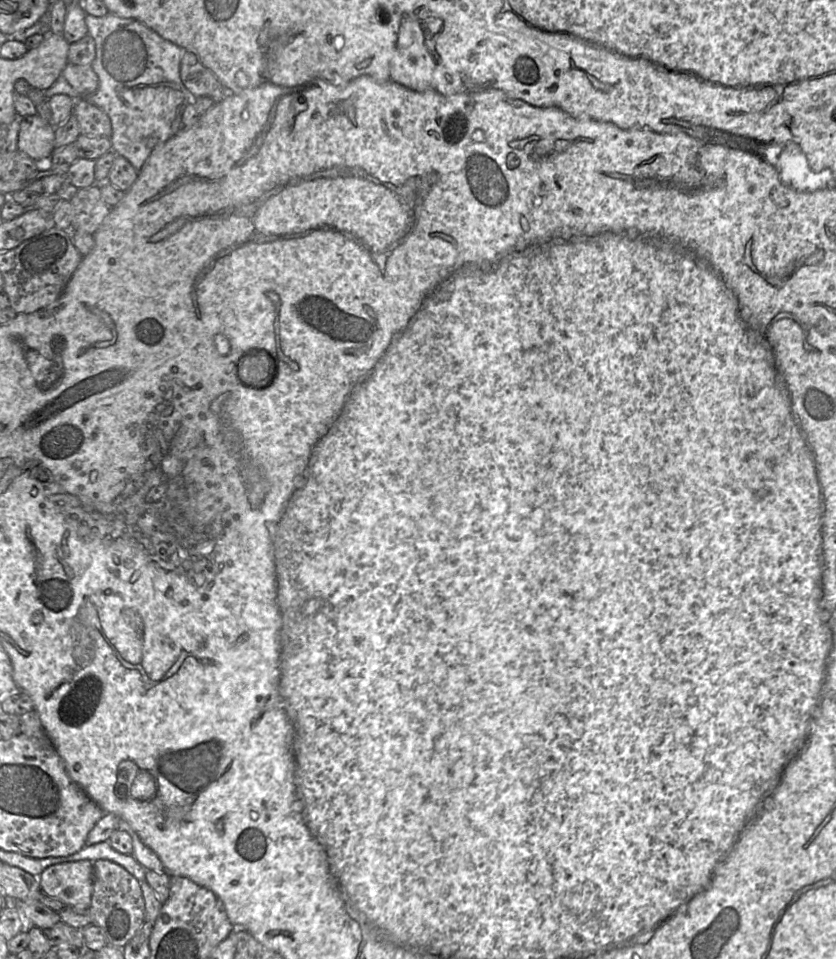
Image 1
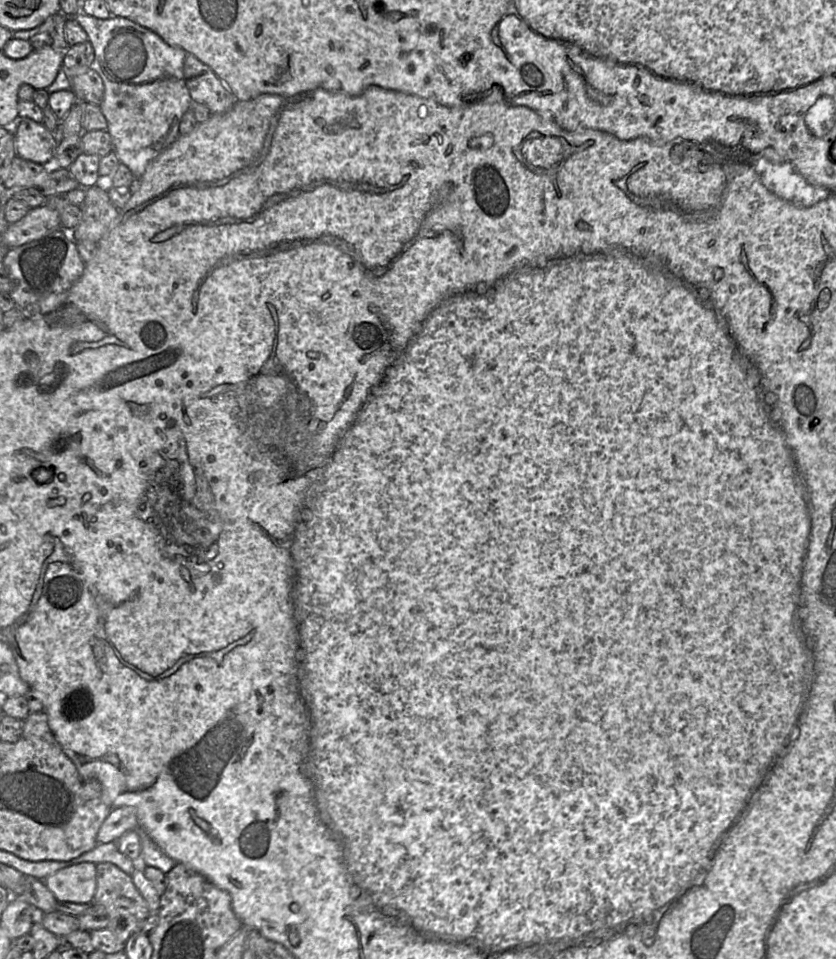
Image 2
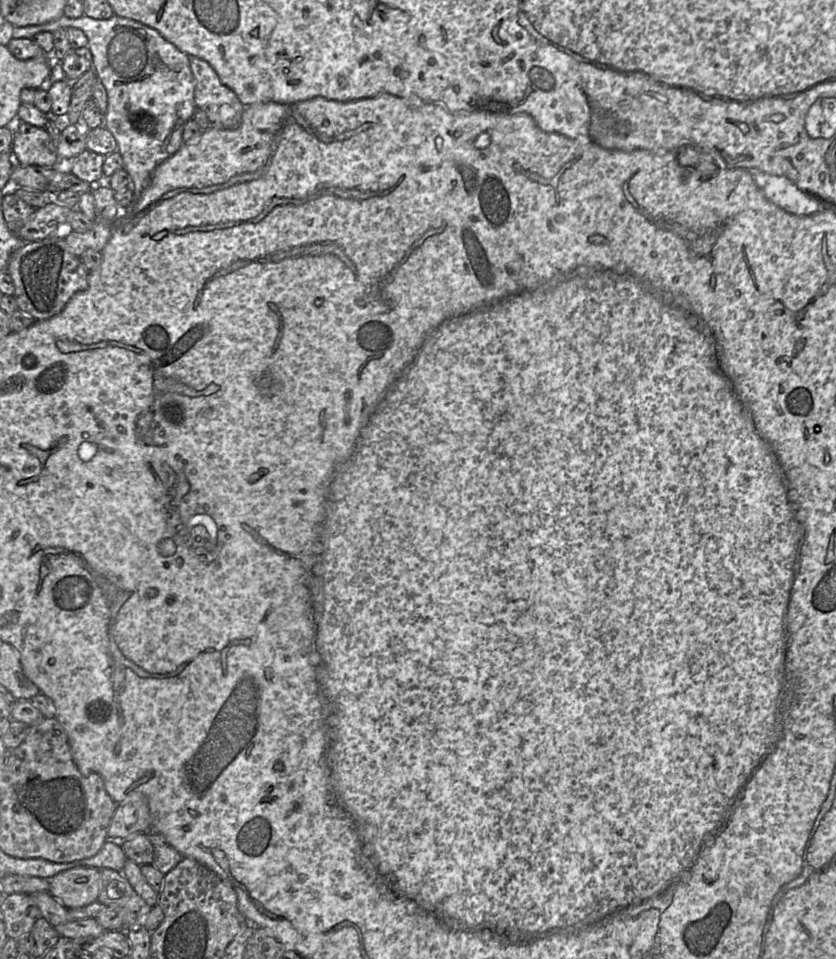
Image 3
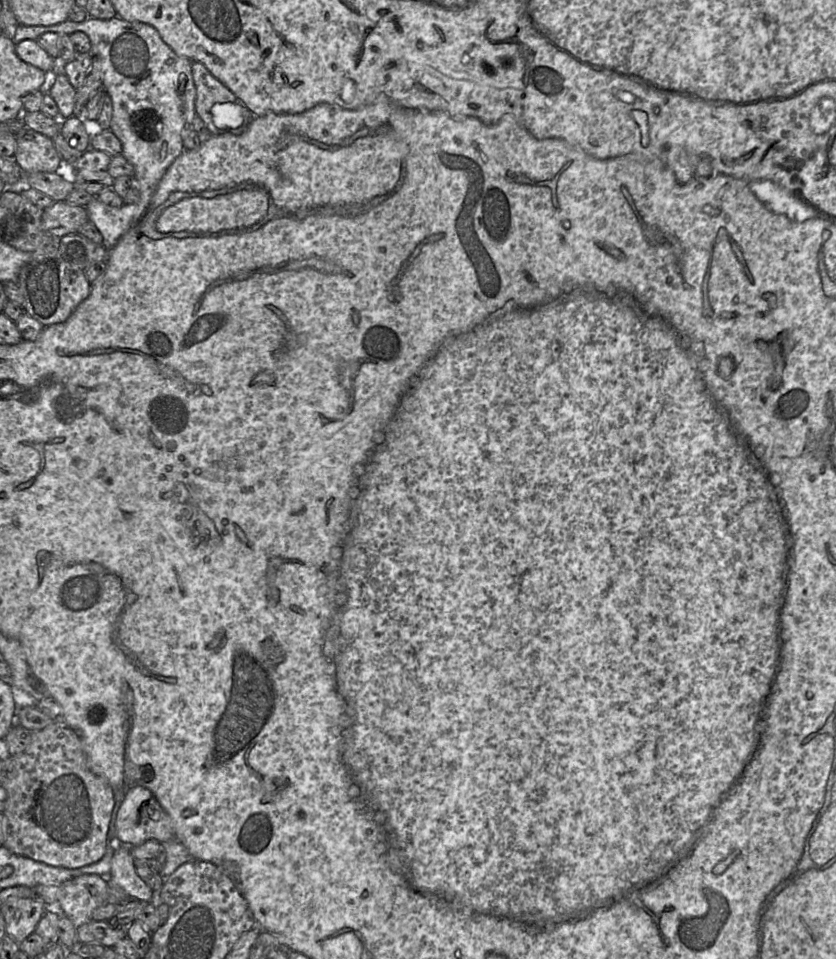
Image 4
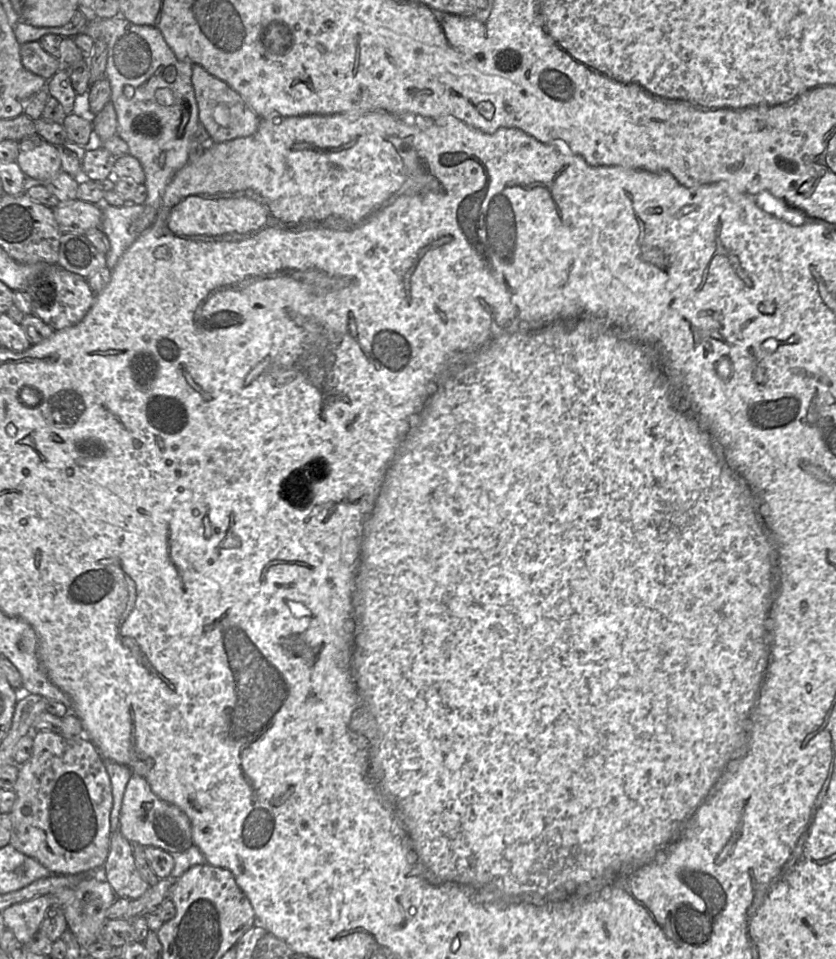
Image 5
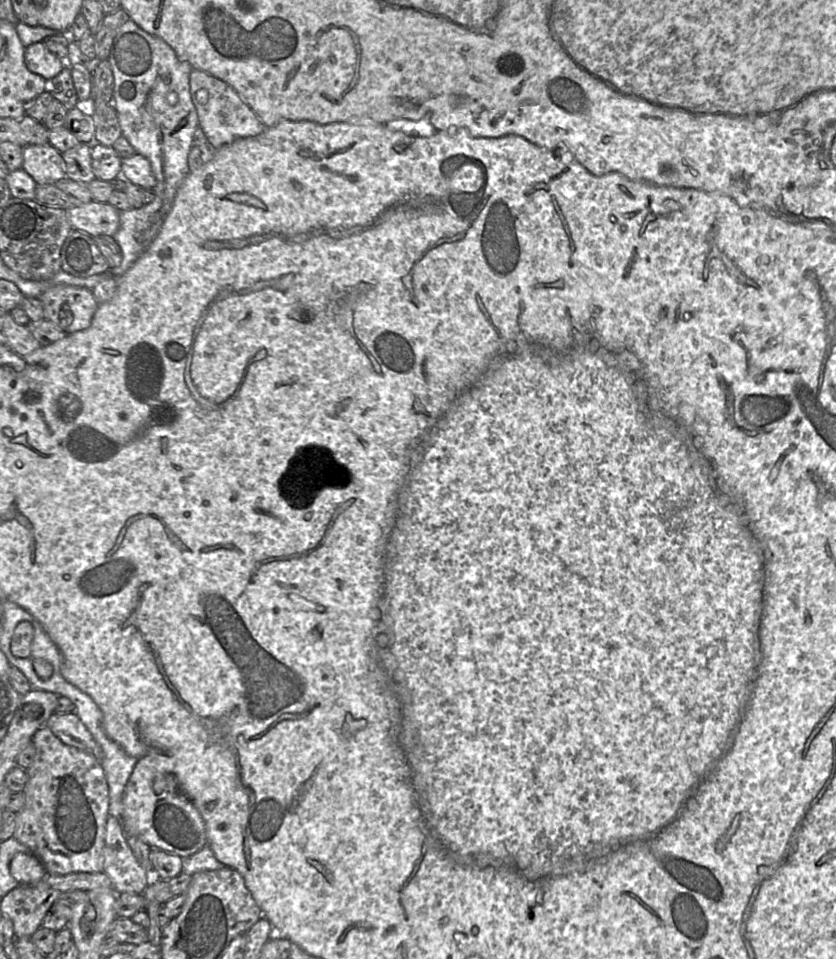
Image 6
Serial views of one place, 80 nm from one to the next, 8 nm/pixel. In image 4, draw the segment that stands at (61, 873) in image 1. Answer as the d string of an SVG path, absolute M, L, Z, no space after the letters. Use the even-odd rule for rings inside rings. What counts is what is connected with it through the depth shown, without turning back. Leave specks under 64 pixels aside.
M84 874L62 884L60 911L77 928L92 921L94 910L106 903L107 877Z

